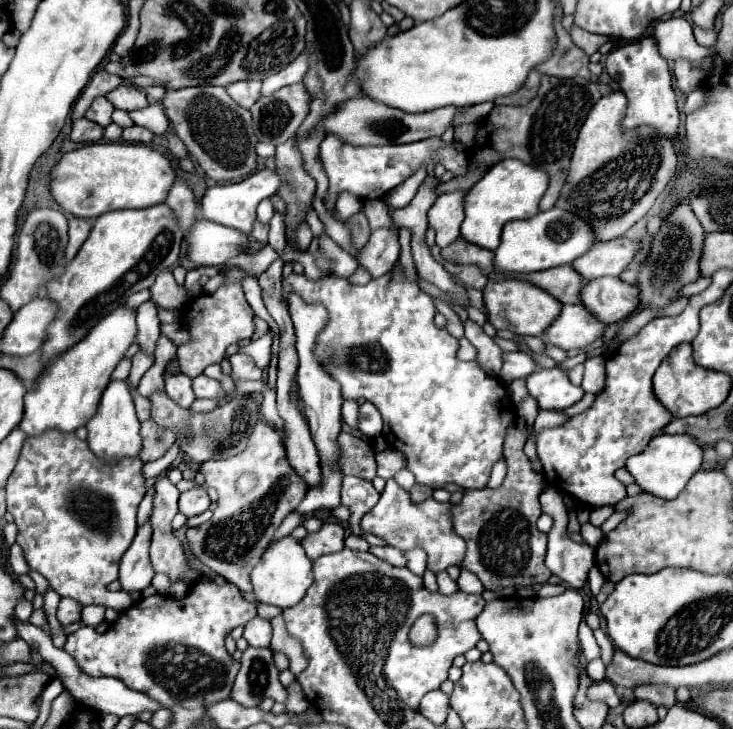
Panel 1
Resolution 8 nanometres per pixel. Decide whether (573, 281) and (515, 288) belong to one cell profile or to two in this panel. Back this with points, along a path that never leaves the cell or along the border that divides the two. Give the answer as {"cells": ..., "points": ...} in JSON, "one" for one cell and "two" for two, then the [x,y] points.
{"cells":"two","points":[[514,277],[531,281],[534,285],[540,286],[544,291],[551,293],[563,304]]}

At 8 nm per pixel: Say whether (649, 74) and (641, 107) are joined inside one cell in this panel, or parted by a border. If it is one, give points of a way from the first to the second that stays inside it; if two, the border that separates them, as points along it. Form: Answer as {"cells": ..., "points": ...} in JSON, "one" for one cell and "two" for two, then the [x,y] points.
{"cells":"one","points":[[643,105]]}

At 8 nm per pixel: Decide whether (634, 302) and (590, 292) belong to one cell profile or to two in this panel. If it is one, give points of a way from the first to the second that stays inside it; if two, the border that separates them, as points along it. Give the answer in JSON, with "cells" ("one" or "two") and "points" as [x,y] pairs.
{"cells":"one","points":[[601,309]]}

